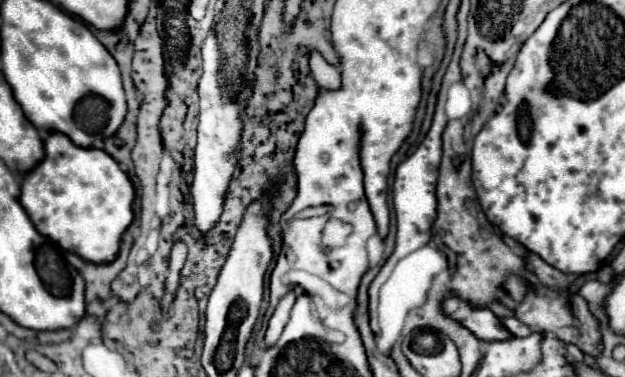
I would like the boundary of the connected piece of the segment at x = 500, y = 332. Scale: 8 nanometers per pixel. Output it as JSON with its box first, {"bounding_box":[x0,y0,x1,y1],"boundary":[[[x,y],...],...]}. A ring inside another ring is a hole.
{"bounding_box":[442,297,512,341],"boundary":[[[448,297],[442,309],[448,317],[460,321],[482,341],[504,341],[512,337],[512,333],[502,325],[502,321],[490,309],[472,307],[458,297]]]}

